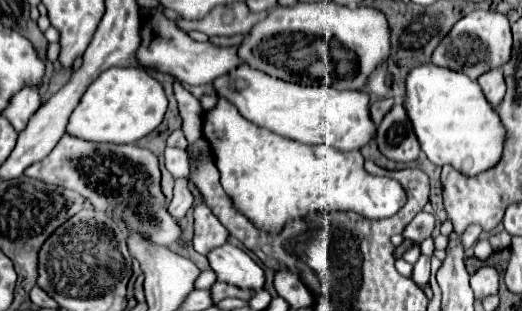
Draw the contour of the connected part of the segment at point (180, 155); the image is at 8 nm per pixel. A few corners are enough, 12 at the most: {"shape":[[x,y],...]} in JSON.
{"shape":[[166,148],[166,168],[174,178],[188,176],[186,150]]}

